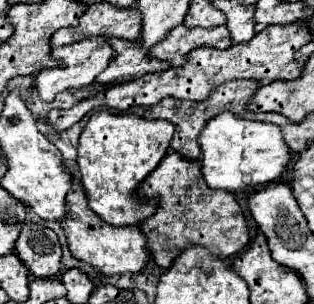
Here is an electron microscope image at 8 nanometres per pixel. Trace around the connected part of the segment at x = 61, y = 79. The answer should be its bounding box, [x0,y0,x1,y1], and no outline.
[36,36,114,102]

